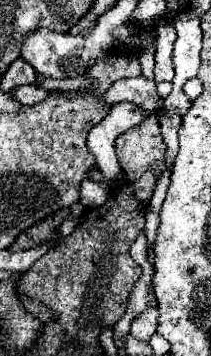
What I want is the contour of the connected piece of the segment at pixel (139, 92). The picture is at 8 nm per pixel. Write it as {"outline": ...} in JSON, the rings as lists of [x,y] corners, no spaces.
{"outline":[[[145,77],[115,81],[102,99],[109,105],[129,101],[139,105],[145,111],[159,111],[163,107],[163,99],[155,91],[155,81],[149,81]]]}

